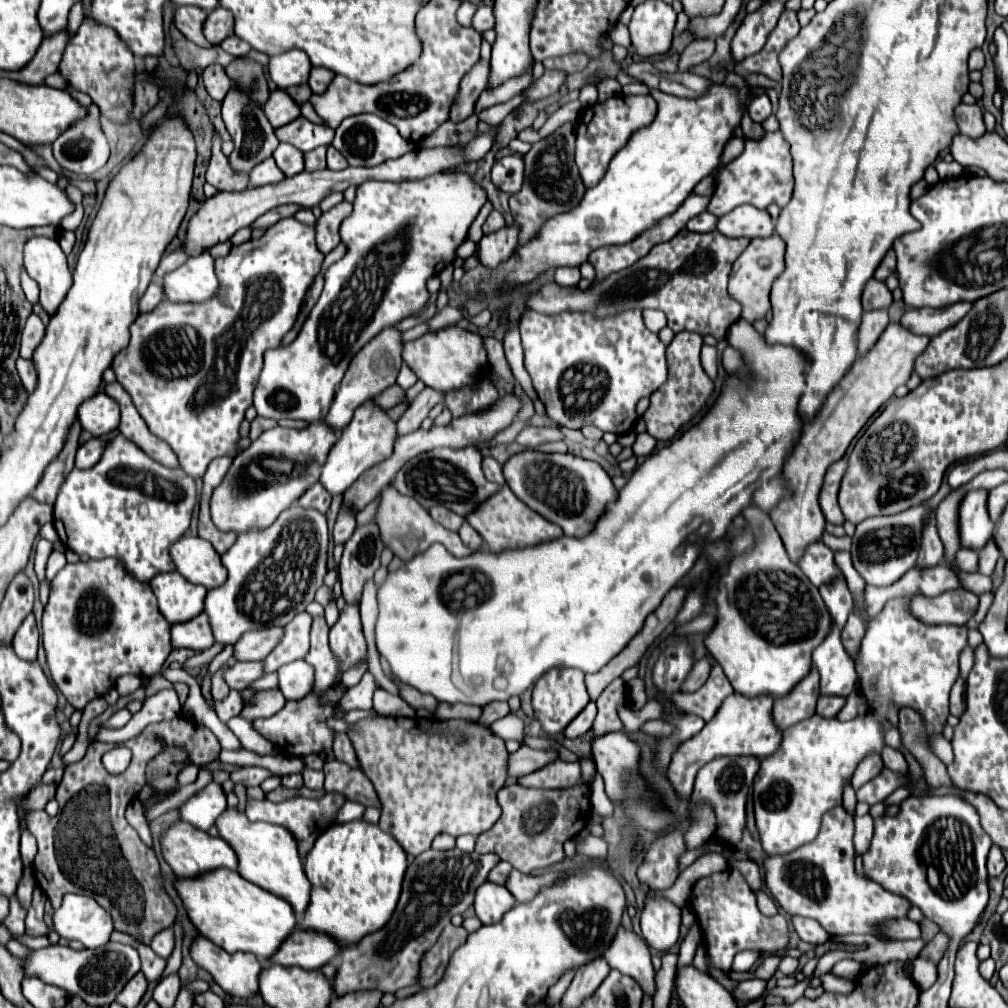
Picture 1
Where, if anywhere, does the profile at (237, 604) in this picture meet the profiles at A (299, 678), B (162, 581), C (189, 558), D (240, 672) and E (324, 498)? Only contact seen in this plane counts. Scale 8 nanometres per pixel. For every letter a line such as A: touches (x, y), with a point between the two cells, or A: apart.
A: apart
B: touches (204, 600)
C: touches (226, 576)
D: apart
E: touches (310, 507)

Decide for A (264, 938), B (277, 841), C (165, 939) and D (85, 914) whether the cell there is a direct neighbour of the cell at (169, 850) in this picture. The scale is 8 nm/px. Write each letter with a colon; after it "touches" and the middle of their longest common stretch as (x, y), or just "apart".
A: touches (206, 871)
B: touches (232, 849)
C: apart
D: apart

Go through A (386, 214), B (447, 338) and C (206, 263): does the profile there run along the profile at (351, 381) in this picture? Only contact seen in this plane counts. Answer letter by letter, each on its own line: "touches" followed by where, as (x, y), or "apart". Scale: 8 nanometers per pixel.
A: touches (349, 363)
B: touches (401, 353)
C: apart

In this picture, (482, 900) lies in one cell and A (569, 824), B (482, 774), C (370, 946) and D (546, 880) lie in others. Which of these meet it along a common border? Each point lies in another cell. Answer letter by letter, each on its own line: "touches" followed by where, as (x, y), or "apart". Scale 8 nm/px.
A: apart
B: apart
C: touches (476, 890)
D: touches (510, 893)

